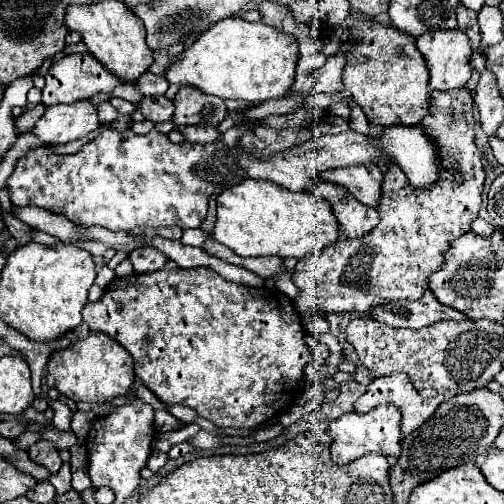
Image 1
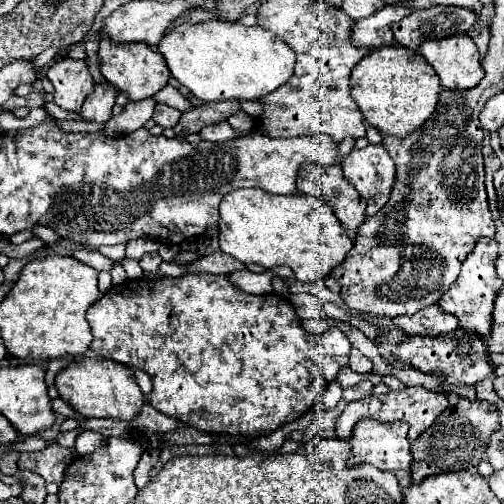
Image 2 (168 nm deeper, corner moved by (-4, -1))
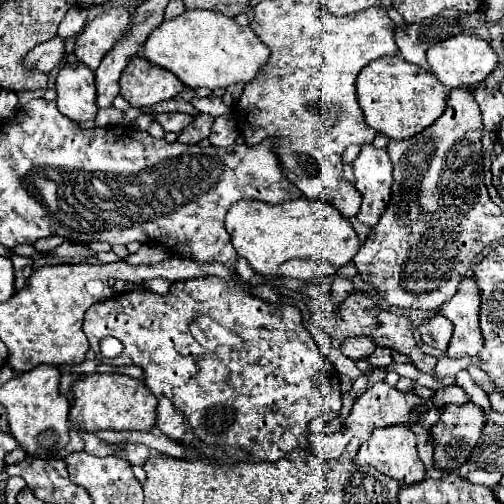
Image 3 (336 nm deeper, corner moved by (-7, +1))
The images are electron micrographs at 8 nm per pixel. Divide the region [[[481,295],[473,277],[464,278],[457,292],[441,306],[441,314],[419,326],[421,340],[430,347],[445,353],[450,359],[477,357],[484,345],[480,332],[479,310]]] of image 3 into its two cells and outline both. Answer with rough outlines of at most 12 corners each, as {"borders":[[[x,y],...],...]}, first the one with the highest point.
{"borders":[[[473,277],[441,306],[450,359],[477,357],[481,295]],[[442,314],[419,326],[421,340],[445,353],[453,325]]]}

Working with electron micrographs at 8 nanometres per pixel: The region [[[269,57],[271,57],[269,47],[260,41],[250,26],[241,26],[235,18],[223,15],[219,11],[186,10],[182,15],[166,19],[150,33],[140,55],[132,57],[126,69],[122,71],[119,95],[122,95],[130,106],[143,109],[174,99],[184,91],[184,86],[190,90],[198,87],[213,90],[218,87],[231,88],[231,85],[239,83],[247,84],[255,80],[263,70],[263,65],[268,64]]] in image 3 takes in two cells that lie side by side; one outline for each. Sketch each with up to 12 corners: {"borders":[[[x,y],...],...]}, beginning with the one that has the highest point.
{"borders":[[[219,11],[166,19],[140,55],[190,90],[247,84],[271,57]],[[141,55],[122,71],[119,95],[152,108],[185,86]]]}

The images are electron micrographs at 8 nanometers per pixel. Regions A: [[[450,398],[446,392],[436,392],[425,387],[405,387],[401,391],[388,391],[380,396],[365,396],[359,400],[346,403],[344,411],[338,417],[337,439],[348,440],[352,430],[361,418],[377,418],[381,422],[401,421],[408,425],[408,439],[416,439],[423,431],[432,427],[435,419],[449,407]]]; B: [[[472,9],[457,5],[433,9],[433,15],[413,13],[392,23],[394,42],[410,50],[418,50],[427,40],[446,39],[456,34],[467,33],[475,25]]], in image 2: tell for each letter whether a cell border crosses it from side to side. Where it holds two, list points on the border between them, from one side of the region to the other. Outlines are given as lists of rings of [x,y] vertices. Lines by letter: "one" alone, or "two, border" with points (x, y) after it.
A: one
B: one

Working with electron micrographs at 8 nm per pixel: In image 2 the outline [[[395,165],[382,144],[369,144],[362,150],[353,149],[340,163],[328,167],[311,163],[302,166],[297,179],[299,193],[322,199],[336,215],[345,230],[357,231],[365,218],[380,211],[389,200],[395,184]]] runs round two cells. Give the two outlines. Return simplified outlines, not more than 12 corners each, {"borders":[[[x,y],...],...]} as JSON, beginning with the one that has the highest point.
{"borders":[[[382,144],[340,162],[365,198],[368,216],[385,207],[396,174]],[[302,166],[299,193],[329,205],[345,230],[359,230],[368,204],[341,172]]]}

